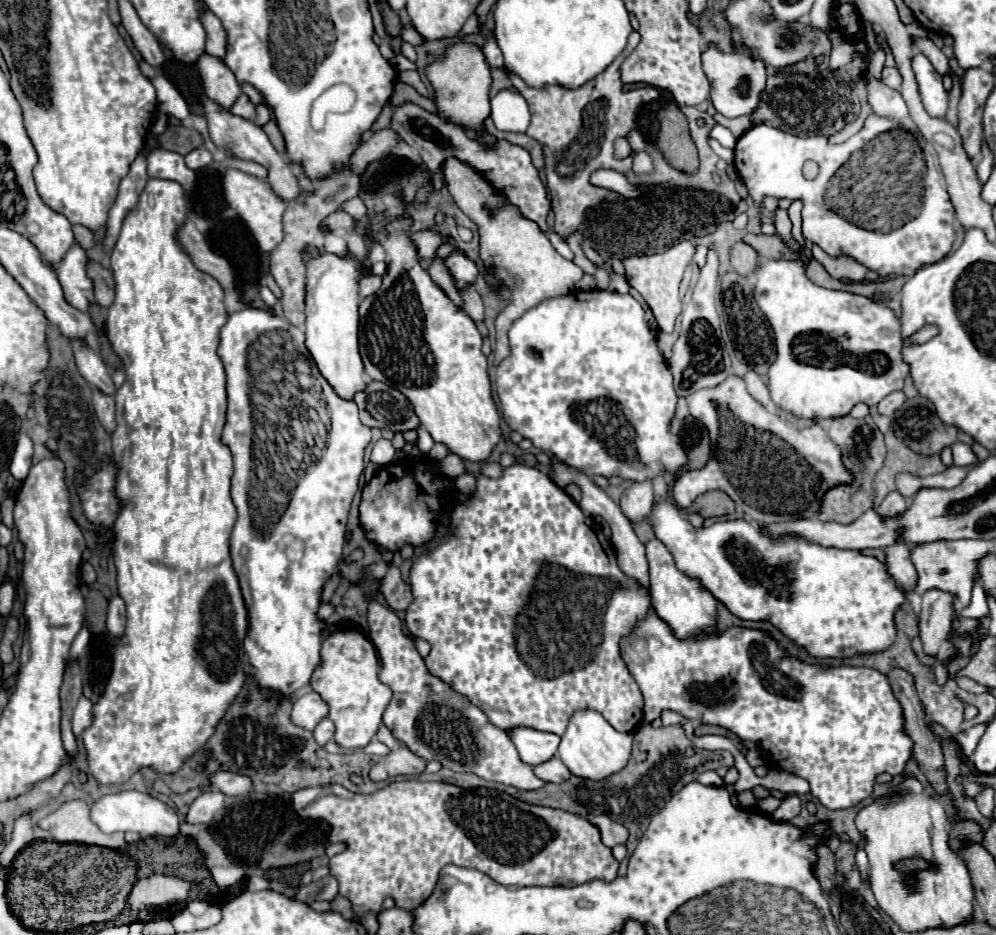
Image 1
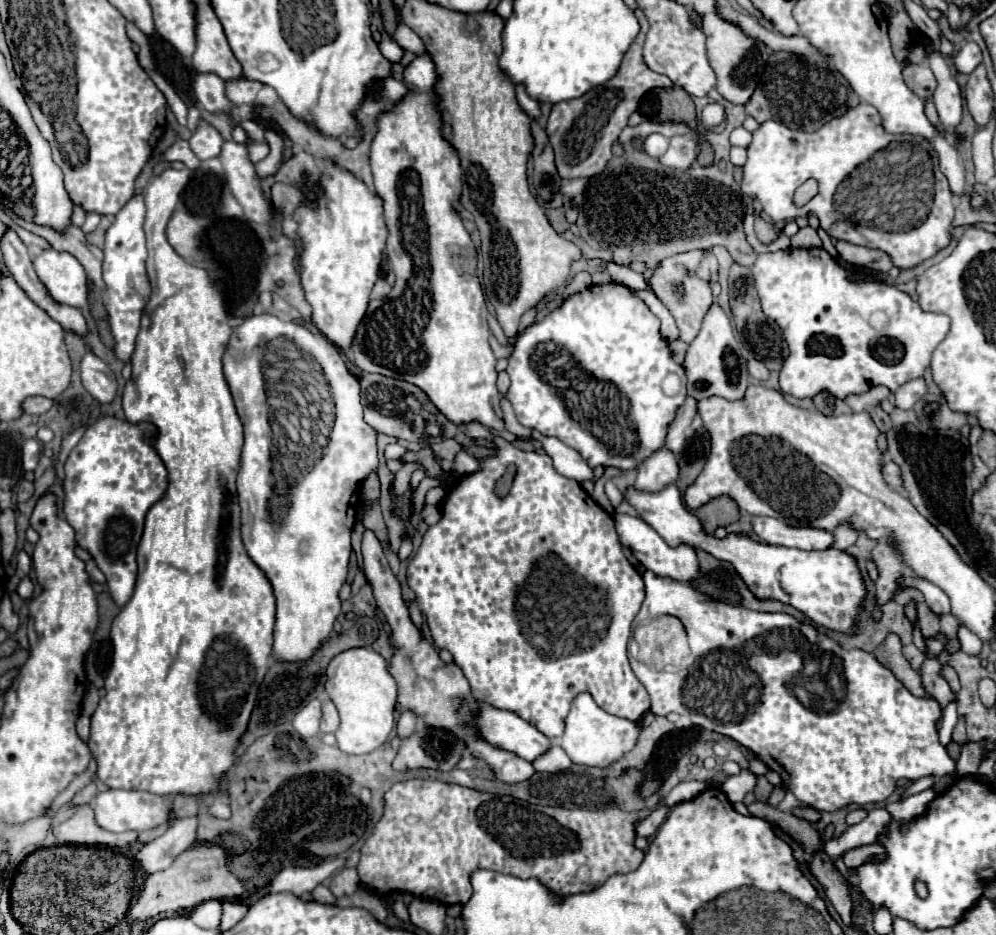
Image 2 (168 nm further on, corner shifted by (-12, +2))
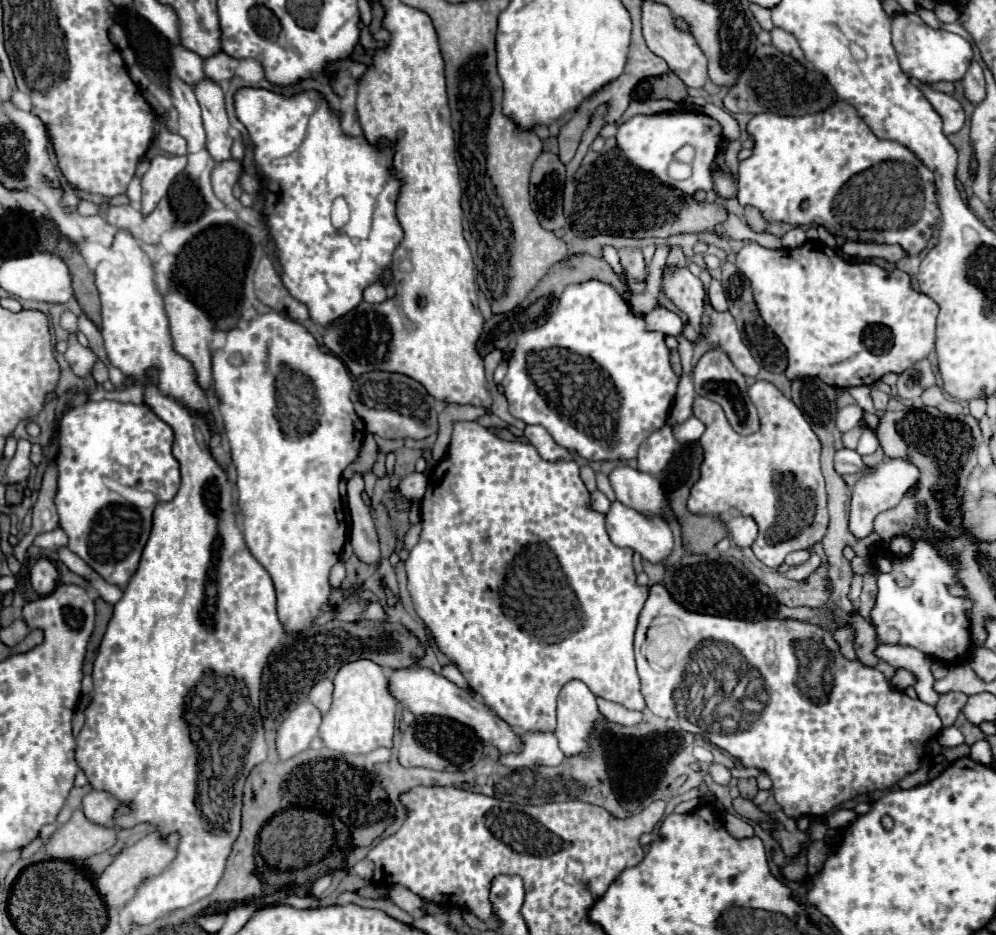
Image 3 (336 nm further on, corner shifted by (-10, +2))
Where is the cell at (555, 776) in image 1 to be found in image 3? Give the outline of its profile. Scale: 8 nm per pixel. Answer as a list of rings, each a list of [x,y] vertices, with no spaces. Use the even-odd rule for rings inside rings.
[[[523,732],[521,734],[523,750],[517,754],[501,756],[501,764],[509,768],[523,766],[559,766],[565,758],[557,744],[557,736],[553,732]]]

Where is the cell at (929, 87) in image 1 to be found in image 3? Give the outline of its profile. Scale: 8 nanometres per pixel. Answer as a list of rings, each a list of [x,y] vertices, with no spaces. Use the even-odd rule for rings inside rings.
[[[923,88],[923,96],[931,102],[931,106],[943,118],[943,132],[947,136],[955,134],[955,132],[959,132],[963,128],[965,114],[963,114],[961,104],[953,96],[943,94],[943,92],[935,92],[931,88]]]

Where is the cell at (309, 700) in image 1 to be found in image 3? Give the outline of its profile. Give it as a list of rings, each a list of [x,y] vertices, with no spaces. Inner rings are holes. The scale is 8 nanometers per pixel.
[[[297,704],[291,714],[277,728],[277,754],[281,760],[289,760],[295,754],[309,748],[309,742],[317,736],[321,724],[321,712],[311,704]]]

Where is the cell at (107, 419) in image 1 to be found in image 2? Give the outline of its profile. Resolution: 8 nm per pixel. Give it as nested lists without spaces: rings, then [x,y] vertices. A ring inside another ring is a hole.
[[[87,352],[81,362],[81,382],[87,392],[101,404],[113,402],[117,394],[117,382],[109,366],[97,358],[93,352]]]

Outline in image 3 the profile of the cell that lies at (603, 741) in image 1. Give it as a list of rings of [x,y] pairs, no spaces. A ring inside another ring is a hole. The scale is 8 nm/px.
[[[569,680],[557,698],[555,730],[565,756],[589,752],[589,734],[599,718],[595,694],[581,680]]]

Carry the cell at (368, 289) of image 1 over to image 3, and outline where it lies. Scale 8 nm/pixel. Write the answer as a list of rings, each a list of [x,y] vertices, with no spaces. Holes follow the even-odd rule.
[[[371,284],[371,286],[365,288],[365,292],[363,292],[363,300],[365,300],[365,302],[371,302],[371,304],[385,302],[385,300],[387,300],[385,288],[383,288],[381,284]]]

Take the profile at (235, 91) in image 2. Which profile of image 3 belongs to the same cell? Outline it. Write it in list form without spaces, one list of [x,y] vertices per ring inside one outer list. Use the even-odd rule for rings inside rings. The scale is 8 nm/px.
[[[223,50],[203,60],[205,76],[209,76],[215,82],[229,80],[231,76],[235,76],[235,68],[237,68],[237,60],[231,58],[229,54],[225,54]]]

